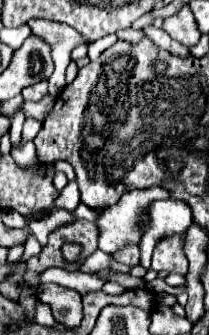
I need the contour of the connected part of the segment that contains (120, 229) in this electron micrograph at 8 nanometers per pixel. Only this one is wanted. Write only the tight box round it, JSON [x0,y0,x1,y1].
[96,186,169,254]

